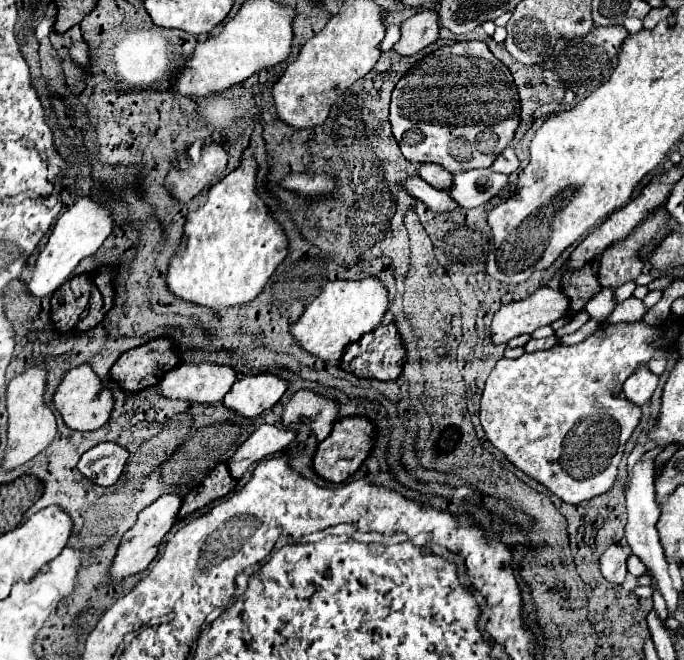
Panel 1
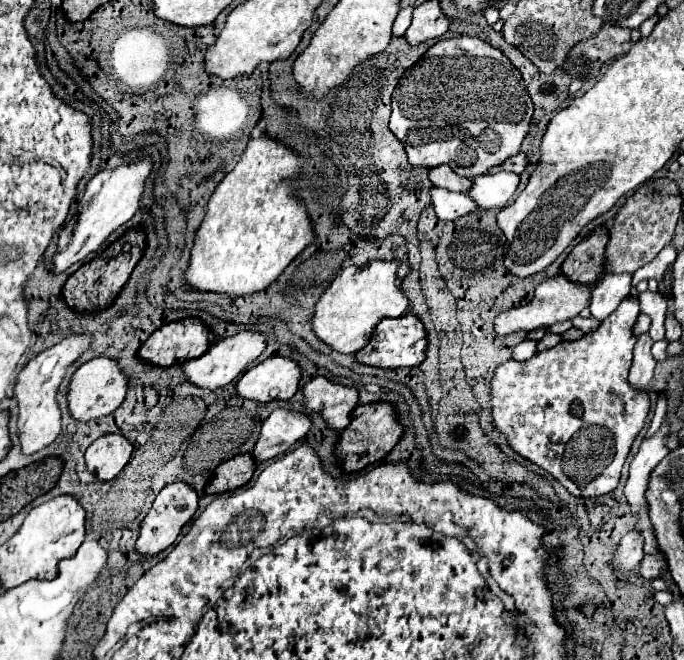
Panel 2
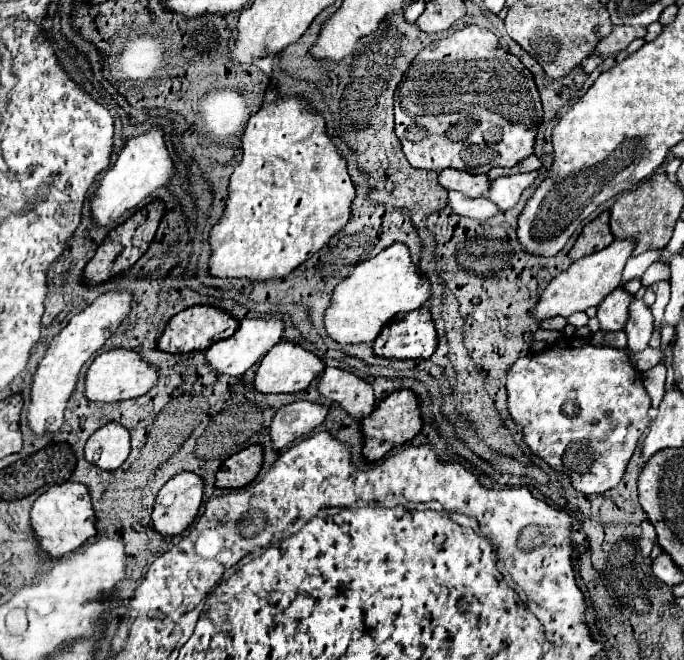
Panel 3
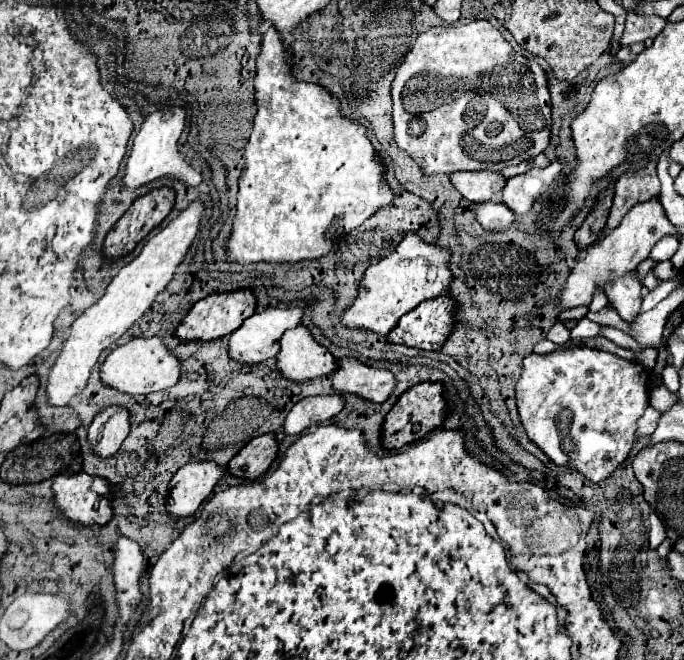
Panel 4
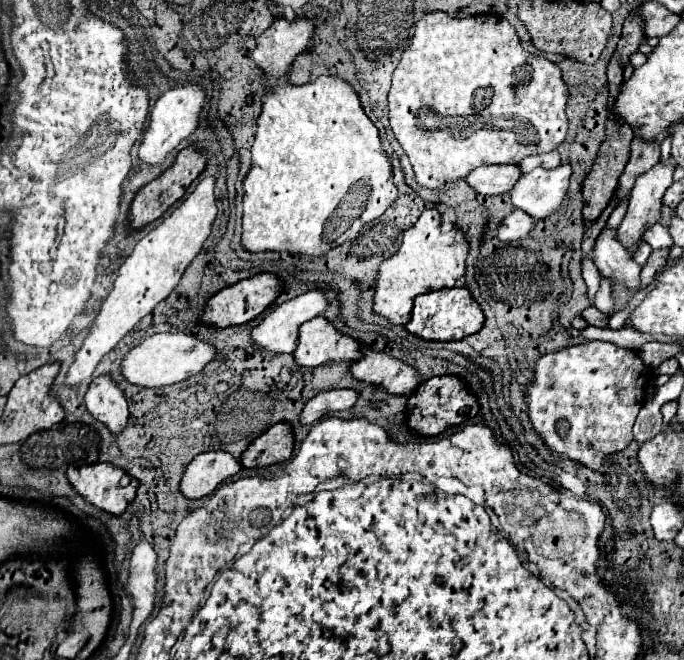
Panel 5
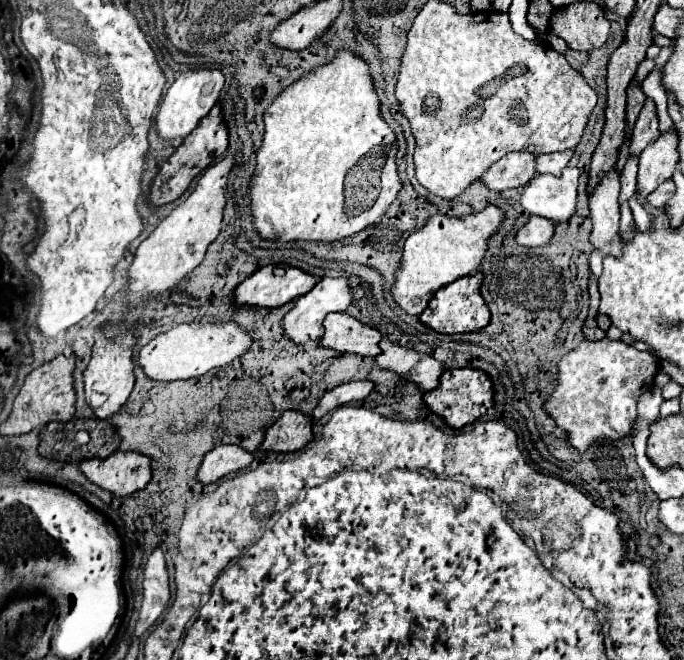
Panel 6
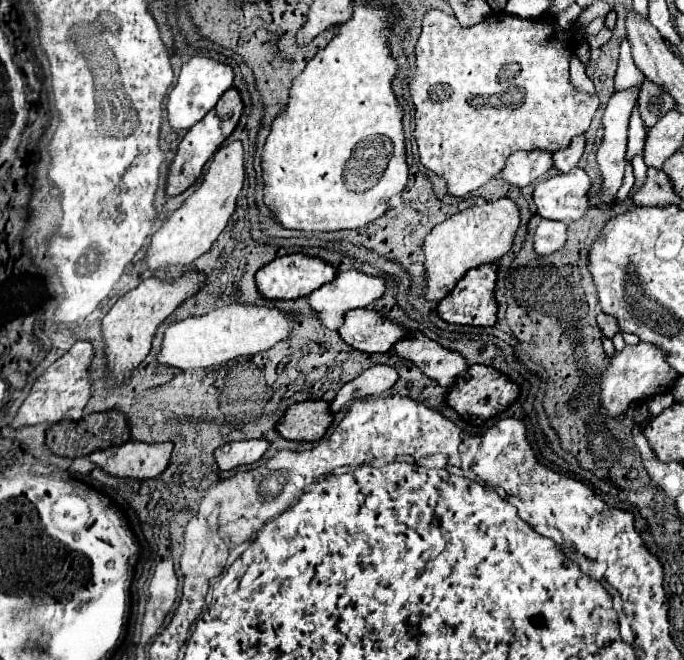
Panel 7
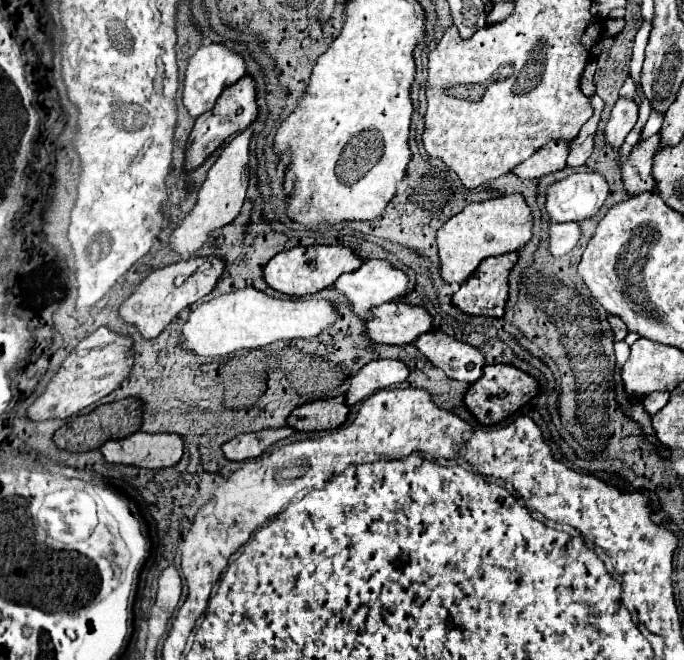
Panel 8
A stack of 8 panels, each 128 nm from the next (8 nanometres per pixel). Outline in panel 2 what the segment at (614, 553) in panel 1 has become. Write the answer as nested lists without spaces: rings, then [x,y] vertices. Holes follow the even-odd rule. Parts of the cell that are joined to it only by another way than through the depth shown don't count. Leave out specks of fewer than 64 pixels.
[[[632,530],[622,538],[622,542],[620,542],[618,550],[616,550],[616,558],[614,558],[612,566],[622,570],[622,572],[632,570],[632,568],[636,568],[640,564],[642,558],[644,558],[642,536],[638,536],[638,530]]]

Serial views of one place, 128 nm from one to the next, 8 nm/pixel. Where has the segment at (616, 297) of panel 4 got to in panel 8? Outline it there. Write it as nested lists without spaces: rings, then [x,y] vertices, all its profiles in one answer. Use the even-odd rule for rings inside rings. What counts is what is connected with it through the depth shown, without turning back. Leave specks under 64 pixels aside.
[[[618,98],[612,108],[612,116],[606,124],[606,140],[612,146],[622,146],[628,132],[638,122],[638,104],[632,98]]]

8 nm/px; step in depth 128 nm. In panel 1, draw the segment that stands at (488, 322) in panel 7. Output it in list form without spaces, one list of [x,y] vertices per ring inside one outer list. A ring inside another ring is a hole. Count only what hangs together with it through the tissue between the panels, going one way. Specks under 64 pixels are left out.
[[[388,324],[388,326],[378,326],[374,332],[368,332],[366,336],[362,336],[362,340],[358,340],[358,344],[350,344],[350,348],[346,348],[340,366],[346,372],[352,372],[360,378],[378,378],[378,380],[394,380],[400,376],[404,364],[406,364],[406,348],[402,348],[402,338],[400,332],[396,328],[396,324]]]

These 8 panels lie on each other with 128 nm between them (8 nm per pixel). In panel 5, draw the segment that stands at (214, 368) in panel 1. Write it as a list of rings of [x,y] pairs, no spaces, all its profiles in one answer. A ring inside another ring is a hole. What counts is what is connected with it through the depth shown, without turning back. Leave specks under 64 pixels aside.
[[[314,288],[308,290],[284,304],[280,304],[276,310],[266,312],[264,320],[258,324],[258,328],[254,328],[252,332],[252,342],[254,346],[268,350],[268,352],[294,352],[294,344],[298,344],[298,328],[306,322],[316,318],[318,314],[322,314],[328,308],[328,296],[324,288]]]

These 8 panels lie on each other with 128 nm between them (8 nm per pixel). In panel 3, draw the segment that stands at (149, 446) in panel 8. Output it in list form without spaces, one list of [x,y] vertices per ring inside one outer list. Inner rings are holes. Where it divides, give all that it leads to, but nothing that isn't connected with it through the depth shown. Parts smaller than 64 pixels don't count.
[[[68,480],[64,484],[50,486],[34,502],[30,518],[32,518],[30,522],[36,532],[36,538],[40,540],[42,550],[48,552],[52,558],[60,558],[60,556],[80,548],[88,538],[96,536],[96,516],[92,510],[90,490],[80,482]]]

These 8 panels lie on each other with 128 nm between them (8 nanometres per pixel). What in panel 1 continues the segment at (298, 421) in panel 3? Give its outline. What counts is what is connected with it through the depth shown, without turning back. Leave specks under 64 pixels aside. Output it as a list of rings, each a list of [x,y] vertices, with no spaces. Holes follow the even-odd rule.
[[[262,424],[228,460],[230,474],[234,478],[242,478],[252,464],[264,460],[270,454],[282,452],[290,442],[294,442],[294,436],[296,432],[282,424]]]

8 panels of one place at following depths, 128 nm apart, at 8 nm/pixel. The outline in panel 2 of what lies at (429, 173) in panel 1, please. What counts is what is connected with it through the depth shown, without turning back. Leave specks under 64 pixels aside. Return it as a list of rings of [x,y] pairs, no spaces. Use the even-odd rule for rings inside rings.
[[[446,164],[430,168],[430,180],[432,180],[434,186],[440,186],[440,188],[446,188],[446,190],[452,190],[452,192],[464,192],[466,194],[468,188],[470,188],[470,178],[458,176]]]

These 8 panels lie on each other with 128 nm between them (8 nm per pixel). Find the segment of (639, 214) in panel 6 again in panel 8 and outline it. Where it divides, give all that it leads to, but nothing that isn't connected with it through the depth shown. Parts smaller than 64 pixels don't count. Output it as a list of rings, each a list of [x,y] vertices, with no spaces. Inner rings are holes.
[[[652,110],[642,130],[639,142],[642,142],[642,140],[646,140],[646,138],[649,138],[650,136],[653,136],[654,134],[659,132],[662,126],[662,123],[664,121],[664,117],[665,117],[665,114],[661,114],[656,110]]]

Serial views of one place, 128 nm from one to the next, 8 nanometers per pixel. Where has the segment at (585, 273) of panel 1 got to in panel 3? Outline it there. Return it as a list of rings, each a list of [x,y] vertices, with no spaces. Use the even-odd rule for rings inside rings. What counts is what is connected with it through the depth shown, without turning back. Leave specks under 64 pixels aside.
[[[602,212],[598,218],[594,218],[592,222],[588,222],[582,228],[576,244],[570,250],[572,260],[578,260],[578,258],[588,256],[592,252],[598,252],[598,250],[606,248],[614,240],[614,236],[612,236],[612,232],[608,228],[608,218],[610,218],[608,212]]]

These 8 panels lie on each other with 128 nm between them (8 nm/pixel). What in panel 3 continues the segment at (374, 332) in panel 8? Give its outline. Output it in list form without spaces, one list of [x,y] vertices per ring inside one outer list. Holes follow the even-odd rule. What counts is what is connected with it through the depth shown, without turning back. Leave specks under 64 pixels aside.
[[[278,342],[260,362],[260,368],[254,378],[256,390],[264,394],[278,394],[278,392],[300,392],[310,386],[310,382],[324,372],[324,362],[314,352],[304,350],[296,342]]]

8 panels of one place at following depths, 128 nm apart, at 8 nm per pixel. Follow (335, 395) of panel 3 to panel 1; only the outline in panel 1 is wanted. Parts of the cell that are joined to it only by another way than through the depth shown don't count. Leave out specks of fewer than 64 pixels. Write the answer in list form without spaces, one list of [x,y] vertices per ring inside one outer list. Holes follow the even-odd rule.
[[[298,390],[288,400],[288,404],[284,404],[282,422],[286,426],[296,420],[308,422],[316,438],[322,442],[330,434],[334,422],[338,420],[338,412],[340,412],[340,404],[336,400],[318,394],[314,390]]]

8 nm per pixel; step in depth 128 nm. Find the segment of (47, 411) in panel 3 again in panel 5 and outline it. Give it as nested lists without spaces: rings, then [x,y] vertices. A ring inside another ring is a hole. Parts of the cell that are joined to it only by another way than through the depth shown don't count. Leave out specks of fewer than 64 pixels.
[[[214,176],[200,180],[196,190],[188,194],[186,200],[180,206],[176,206],[168,218],[162,220],[162,224],[150,230],[136,244],[132,254],[124,260],[124,264],[118,270],[118,278],[114,282],[112,292],[108,294],[96,320],[92,322],[86,342],[76,352],[76,360],[66,376],[66,384],[74,386],[92,378],[92,372],[100,362],[100,358],[106,352],[110,352],[146,314],[154,310],[158,302],[162,302],[178,286],[184,270],[200,254],[204,242],[212,234],[212,224],[218,214],[214,186],[216,186]]]

